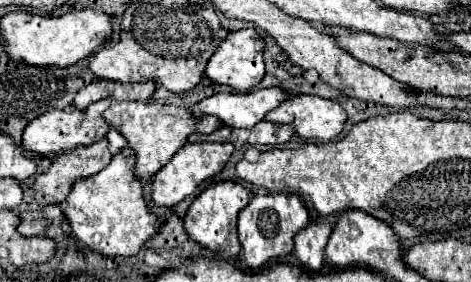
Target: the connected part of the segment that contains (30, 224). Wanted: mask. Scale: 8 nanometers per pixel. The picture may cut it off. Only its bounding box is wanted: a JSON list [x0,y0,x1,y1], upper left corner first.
[17,212,49,236]

